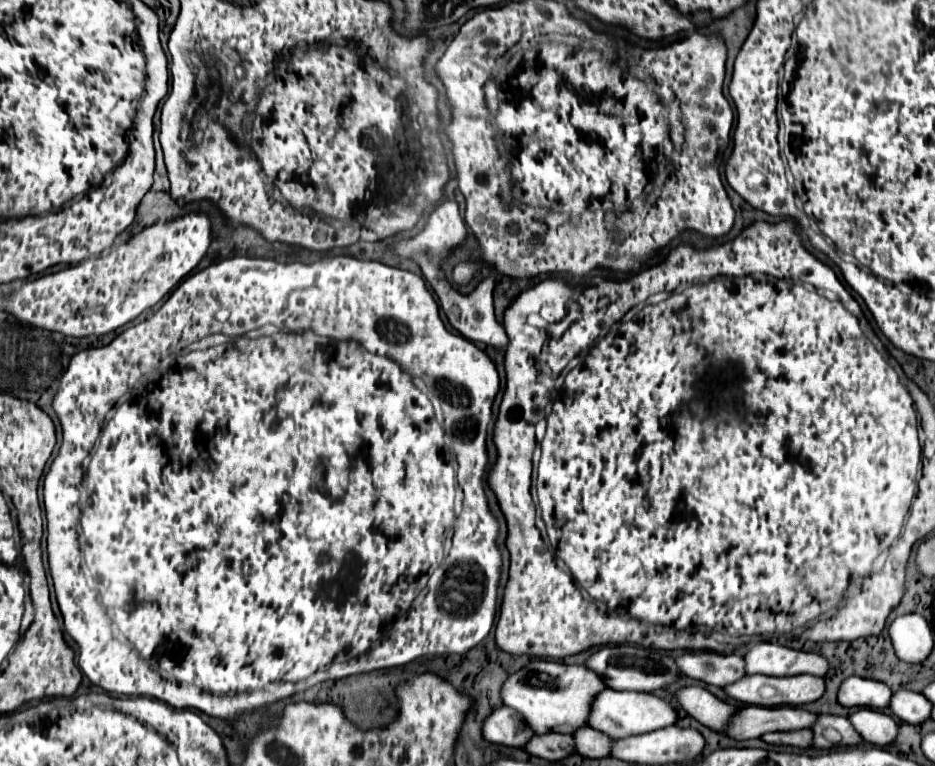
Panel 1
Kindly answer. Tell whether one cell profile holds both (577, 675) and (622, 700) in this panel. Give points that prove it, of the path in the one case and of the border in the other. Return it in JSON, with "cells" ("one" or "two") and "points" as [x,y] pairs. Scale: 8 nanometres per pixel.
{"cells":"two","points":[[585,726],[590,712],[591,702],[594,700],[594,697],[600,691],[602,691],[603,688],[606,687]]}

